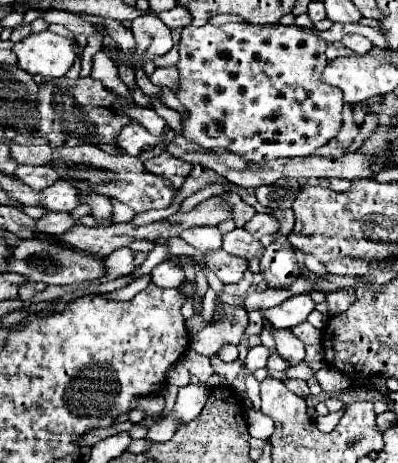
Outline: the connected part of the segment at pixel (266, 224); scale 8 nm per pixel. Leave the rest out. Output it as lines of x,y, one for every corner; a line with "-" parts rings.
255,214
247,224
245,224
245,230
249,234
253,234
255,238
261,238
263,234
271,234
271,232
277,232
279,230
279,222
275,216
271,214

